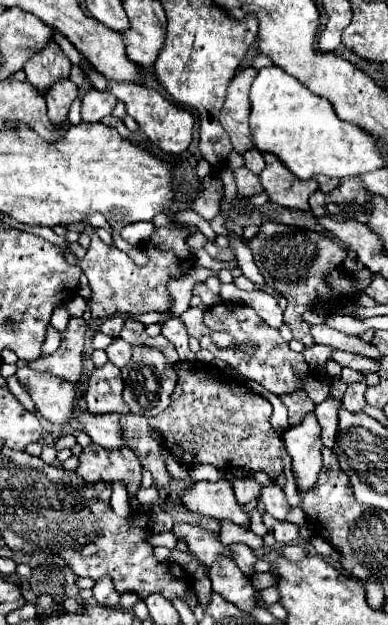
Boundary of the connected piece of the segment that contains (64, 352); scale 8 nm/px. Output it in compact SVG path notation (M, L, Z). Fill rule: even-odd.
M71 317L61 347L53 355L45 355L33 361L31 367L43 373L51 373L55 377L69 379L71 383L77 383L81 375L81 363L83 363L85 331L87 331L85 321L81 317Z

